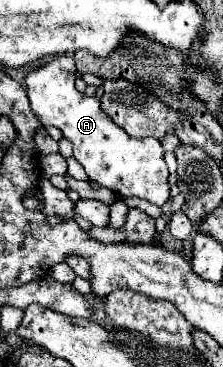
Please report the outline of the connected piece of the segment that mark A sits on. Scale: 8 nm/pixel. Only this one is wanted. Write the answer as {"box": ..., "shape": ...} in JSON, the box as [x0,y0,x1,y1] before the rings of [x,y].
{"box":[26,54,170,206],"shape":[[[70,54],[56,56],[46,64],[34,68],[26,76],[26,92],[32,112],[44,126],[56,126],[74,146],[74,158],[82,164],[88,178],[120,198],[138,196],[156,206],[164,206],[170,200],[168,166],[164,162],[164,150],[156,138],[132,138],[102,110],[98,96],[84,96],[74,88],[76,66]]]}

